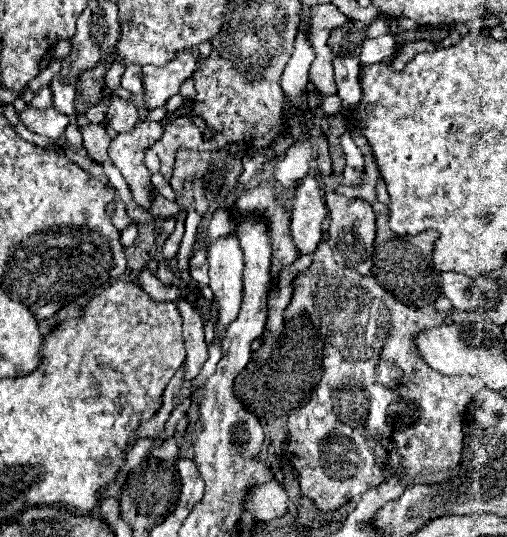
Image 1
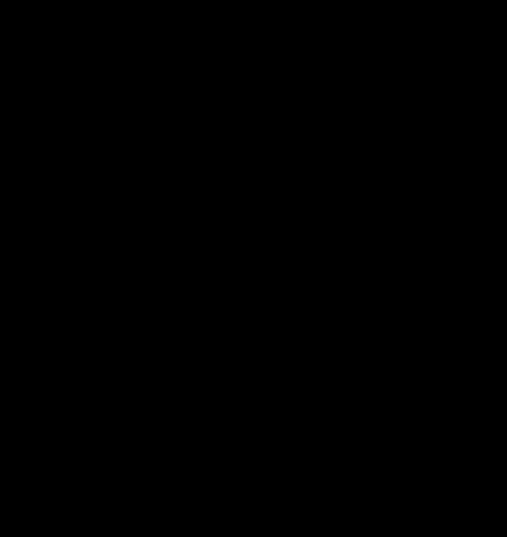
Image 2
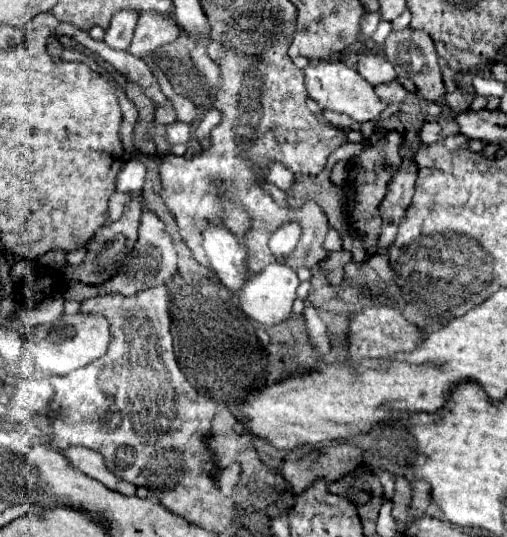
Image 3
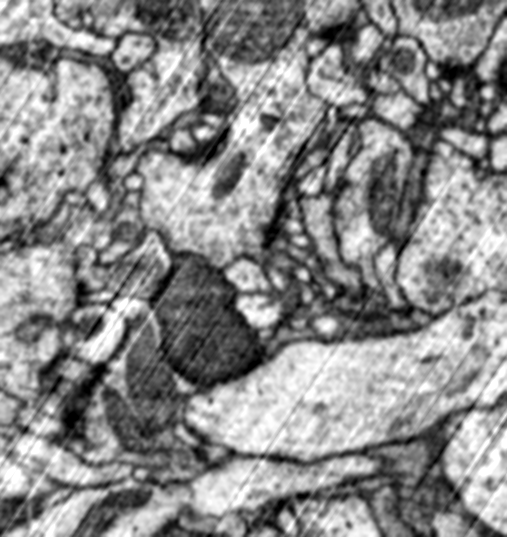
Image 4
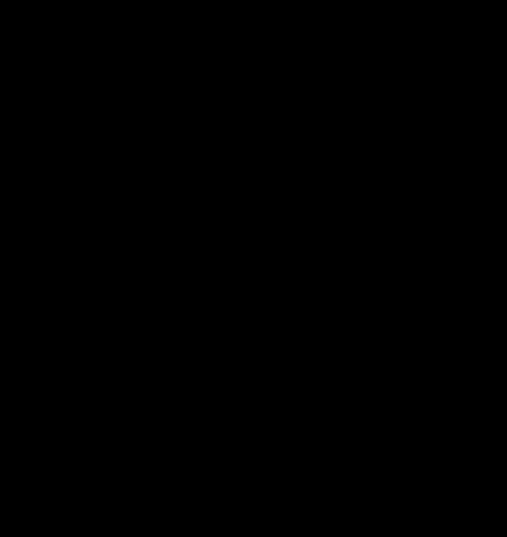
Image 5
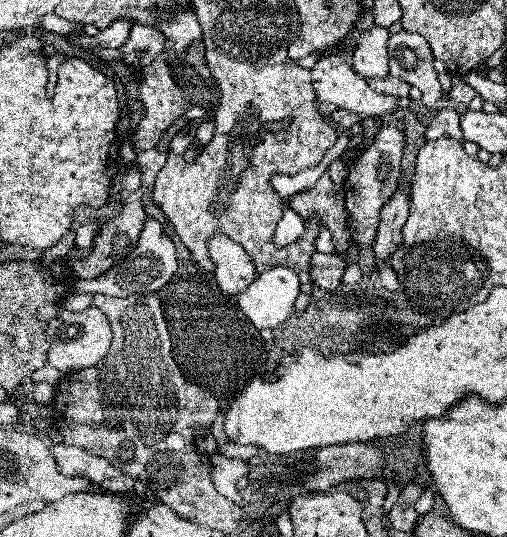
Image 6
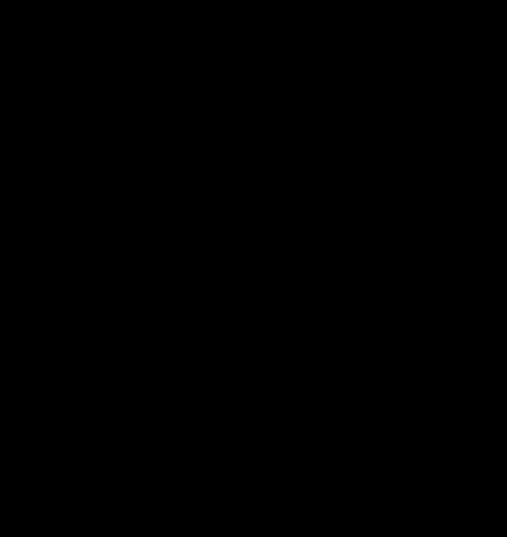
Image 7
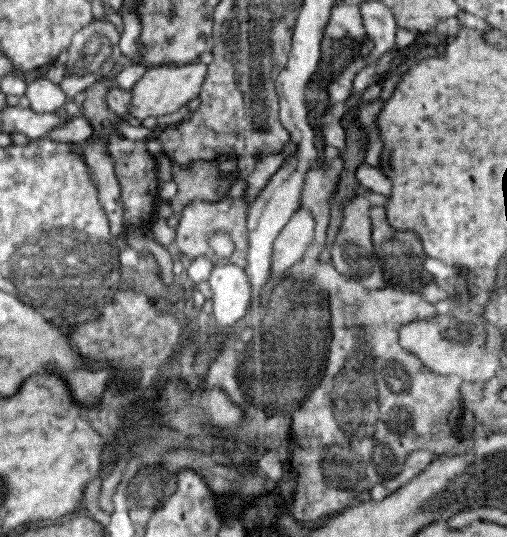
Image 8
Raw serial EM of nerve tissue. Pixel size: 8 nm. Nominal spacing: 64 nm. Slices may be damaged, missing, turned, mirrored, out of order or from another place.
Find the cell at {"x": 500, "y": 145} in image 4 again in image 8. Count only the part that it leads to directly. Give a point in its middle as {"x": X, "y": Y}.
{"x": 15, "y": 120}

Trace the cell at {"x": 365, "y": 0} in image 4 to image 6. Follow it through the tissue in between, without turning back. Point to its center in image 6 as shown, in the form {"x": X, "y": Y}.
{"x": 387, "y": 11}

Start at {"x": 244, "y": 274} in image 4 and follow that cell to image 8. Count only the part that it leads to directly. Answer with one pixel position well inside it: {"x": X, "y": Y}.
{"x": 290, "y": 245}

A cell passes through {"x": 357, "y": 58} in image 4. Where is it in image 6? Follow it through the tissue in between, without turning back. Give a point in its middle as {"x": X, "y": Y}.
{"x": 371, "y": 54}

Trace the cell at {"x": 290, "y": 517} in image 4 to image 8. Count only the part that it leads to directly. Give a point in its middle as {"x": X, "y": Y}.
{"x": 230, "y": 535}

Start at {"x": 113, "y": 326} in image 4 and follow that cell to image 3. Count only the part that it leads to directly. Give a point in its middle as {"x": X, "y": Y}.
{"x": 74, "y": 341}

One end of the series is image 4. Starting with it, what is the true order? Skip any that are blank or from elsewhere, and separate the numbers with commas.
4, 6, 3, 8, 1

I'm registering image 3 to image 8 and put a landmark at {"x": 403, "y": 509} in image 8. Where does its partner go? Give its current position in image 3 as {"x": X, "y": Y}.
{"x": 103, "y": 509}

